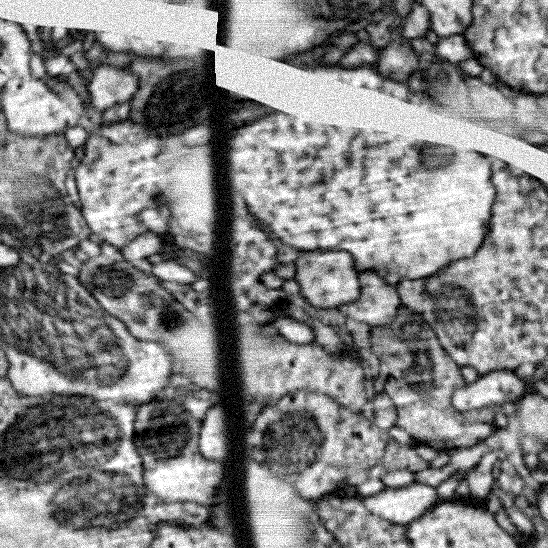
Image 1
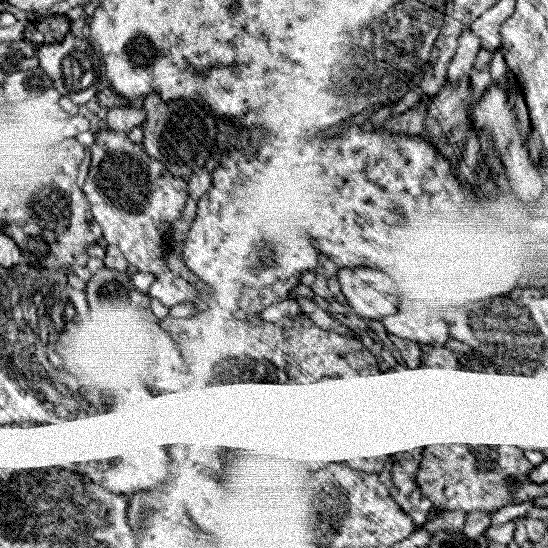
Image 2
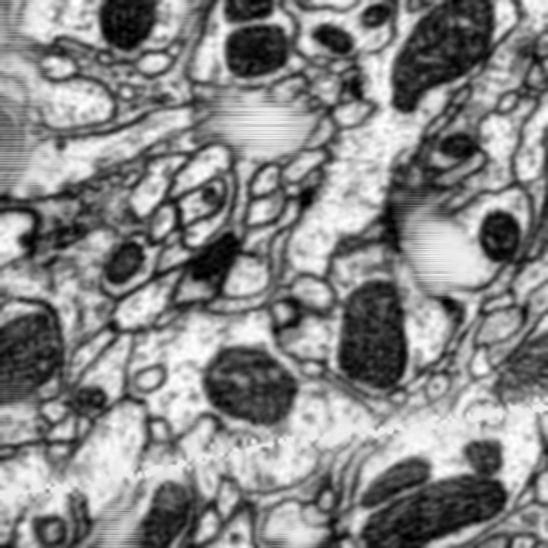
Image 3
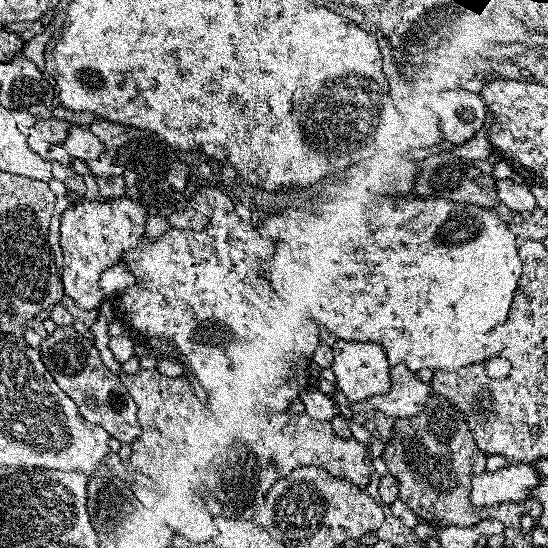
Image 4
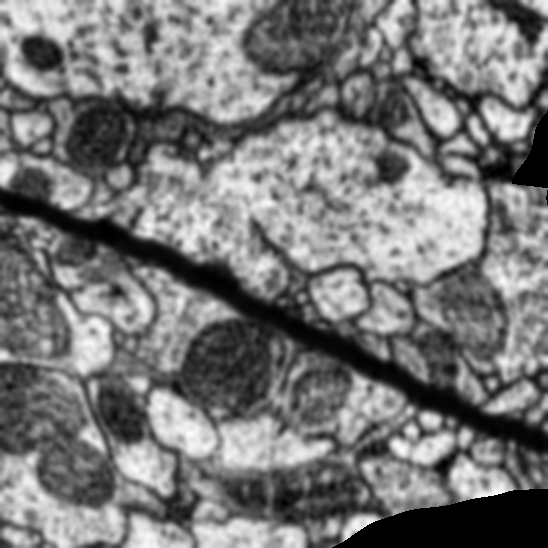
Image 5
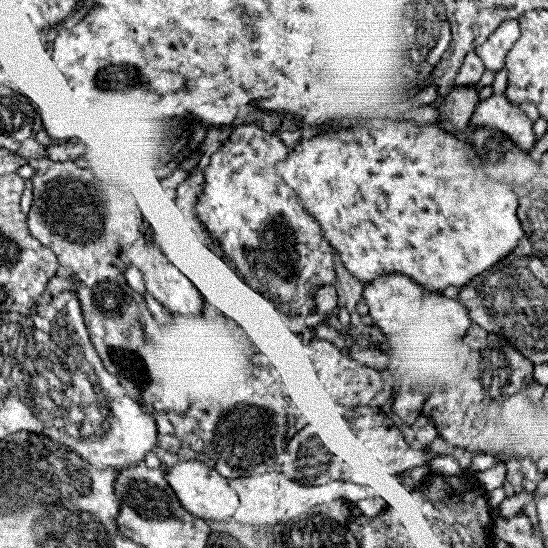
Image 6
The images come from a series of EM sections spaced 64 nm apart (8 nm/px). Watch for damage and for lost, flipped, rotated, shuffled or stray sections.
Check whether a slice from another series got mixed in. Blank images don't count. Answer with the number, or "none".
3

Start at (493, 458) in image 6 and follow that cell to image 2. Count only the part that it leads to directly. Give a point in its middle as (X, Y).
(478, 523)

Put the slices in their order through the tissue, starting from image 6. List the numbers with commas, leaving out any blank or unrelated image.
6, 2, 5, 1, 4

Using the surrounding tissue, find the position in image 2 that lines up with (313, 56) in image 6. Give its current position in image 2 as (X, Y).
(293, 75)

